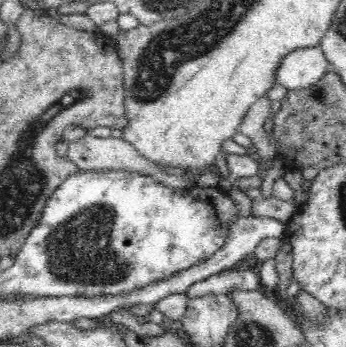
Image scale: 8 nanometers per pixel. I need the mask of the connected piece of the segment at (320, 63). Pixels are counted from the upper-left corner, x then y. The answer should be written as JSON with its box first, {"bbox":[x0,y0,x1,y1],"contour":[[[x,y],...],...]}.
{"bbox":[272,45,329,91],"contour":[[[320,45],[295,49],[278,63],[272,88],[284,86],[288,91],[304,89],[322,79],[327,71],[329,63]]]}

